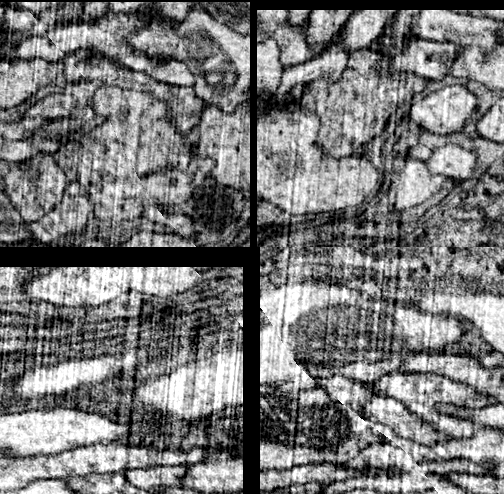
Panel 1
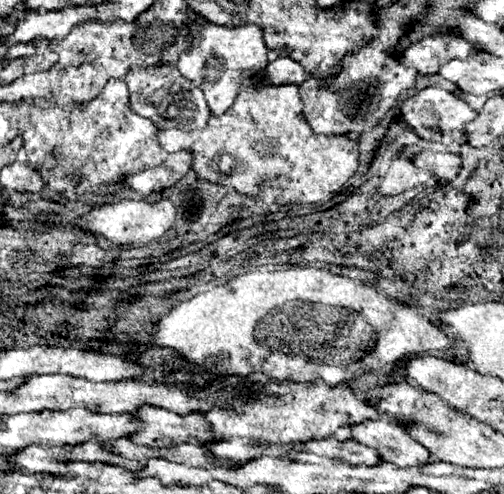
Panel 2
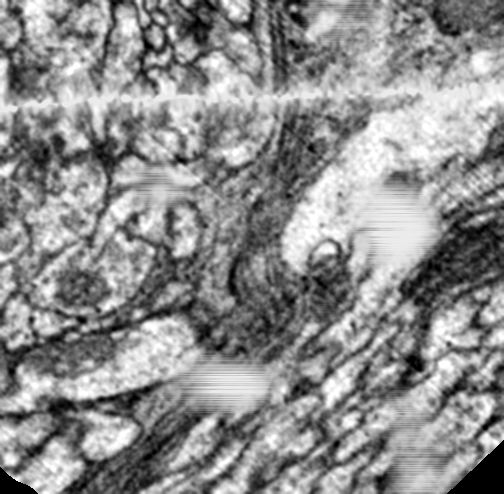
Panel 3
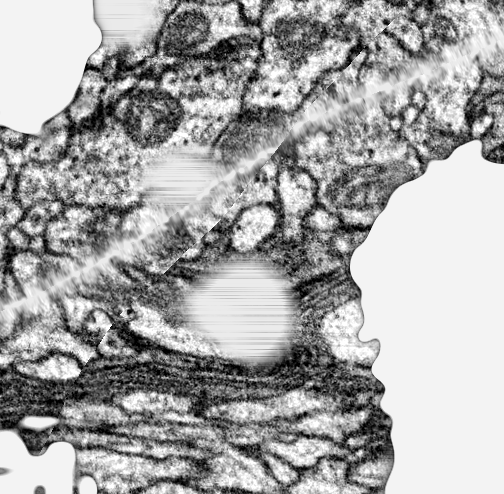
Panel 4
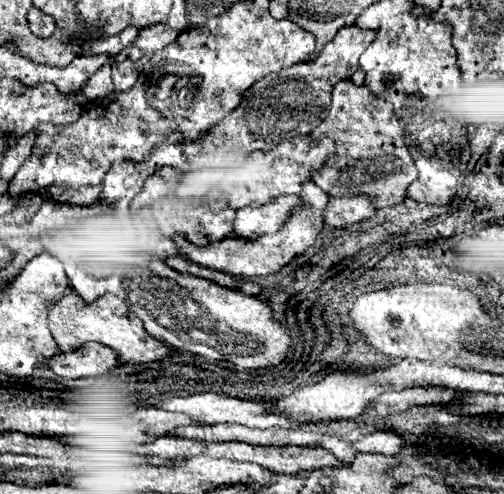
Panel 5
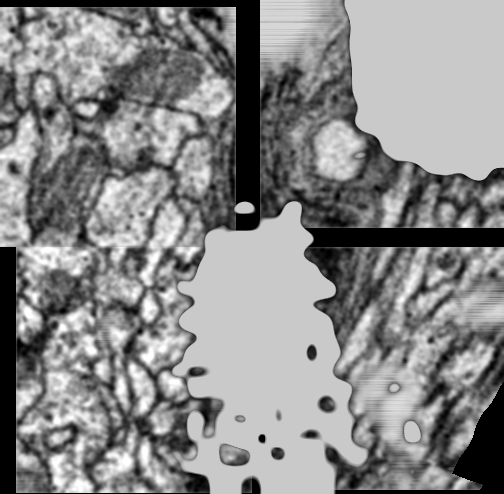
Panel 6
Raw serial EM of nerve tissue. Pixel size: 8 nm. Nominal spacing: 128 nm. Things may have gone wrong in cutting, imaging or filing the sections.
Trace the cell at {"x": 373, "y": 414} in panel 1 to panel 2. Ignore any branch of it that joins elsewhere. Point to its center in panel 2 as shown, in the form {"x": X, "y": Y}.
{"x": 389, "y": 439}

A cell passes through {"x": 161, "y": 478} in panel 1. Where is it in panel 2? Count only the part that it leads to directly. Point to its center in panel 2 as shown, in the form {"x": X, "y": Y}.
{"x": 161, "y": 427}

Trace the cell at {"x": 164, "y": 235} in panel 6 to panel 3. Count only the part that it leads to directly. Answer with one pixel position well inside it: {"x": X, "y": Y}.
{"x": 186, "y": 226}

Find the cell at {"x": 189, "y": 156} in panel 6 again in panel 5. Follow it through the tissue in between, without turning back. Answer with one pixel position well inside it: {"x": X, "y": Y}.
{"x": 342, "y": 213}

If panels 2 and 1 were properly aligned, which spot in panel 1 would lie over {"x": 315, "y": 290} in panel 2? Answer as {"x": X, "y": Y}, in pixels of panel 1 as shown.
{"x": 353, "y": 294}

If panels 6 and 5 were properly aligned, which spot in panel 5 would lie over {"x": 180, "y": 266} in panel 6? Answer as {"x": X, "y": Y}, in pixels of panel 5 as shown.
{"x": 254, "y": 222}

